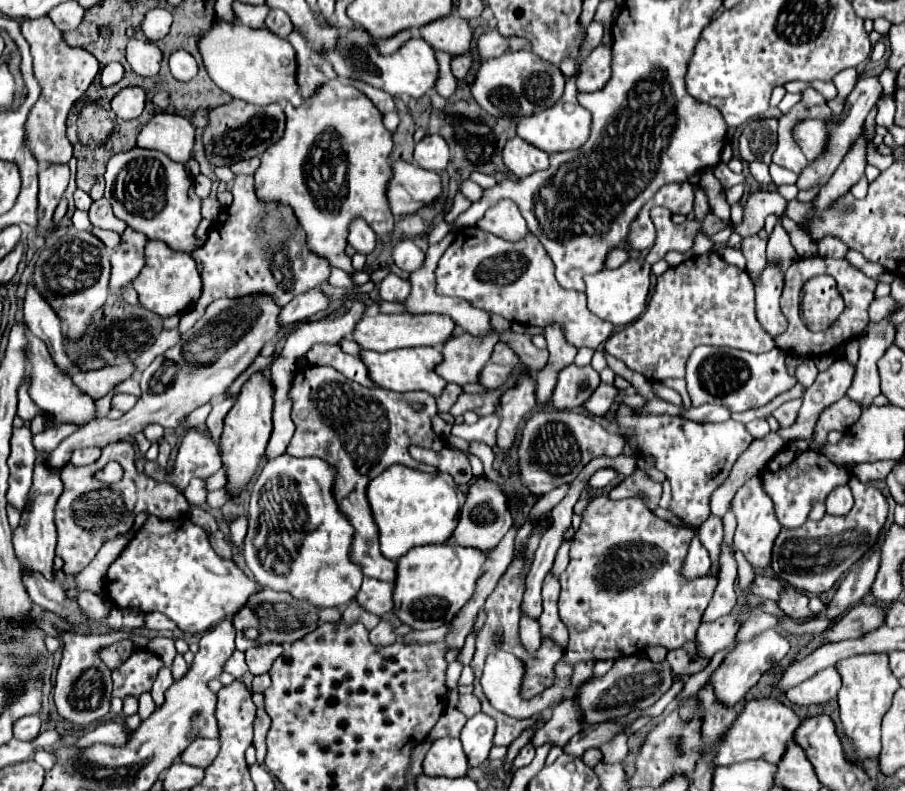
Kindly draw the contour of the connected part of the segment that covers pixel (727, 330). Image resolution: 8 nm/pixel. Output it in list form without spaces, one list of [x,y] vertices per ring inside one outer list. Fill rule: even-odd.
[[[716,251],[696,255],[676,267],[670,267],[656,281],[654,293],[646,311],[622,331],[616,331],[606,341],[606,351],[620,361],[624,361],[632,371],[642,373],[648,381],[666,381],[670,377],[684,377],[686,359],[698,345],[716,345],[716,347],[734,347],[750,353],[766,353],[774,347],[774,341],[756,321],[754,313],[754,285],[748,273],[736,265],[726,263]]]

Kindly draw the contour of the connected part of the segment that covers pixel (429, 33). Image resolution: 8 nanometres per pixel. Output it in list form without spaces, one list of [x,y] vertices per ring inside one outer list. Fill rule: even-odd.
[[[458,15],[442,17],[442,21],[434,21],[434,25],[426,25],[426,29],[418,29],[418,33],[434,49],[446,51],[450,55],[466,53],[472,41],[472,31],[468,27],[468,21]]]

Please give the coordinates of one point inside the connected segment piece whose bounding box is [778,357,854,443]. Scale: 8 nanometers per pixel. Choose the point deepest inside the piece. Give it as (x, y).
(830, 385)

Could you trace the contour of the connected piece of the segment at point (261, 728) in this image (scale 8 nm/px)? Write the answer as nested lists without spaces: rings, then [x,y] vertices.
[[[264,709],[256,711],[256,721],[254,721],[254,747],[256,747],[256,761],[262,765],[266,757],[266,733],[270,729],[270,717]]]

